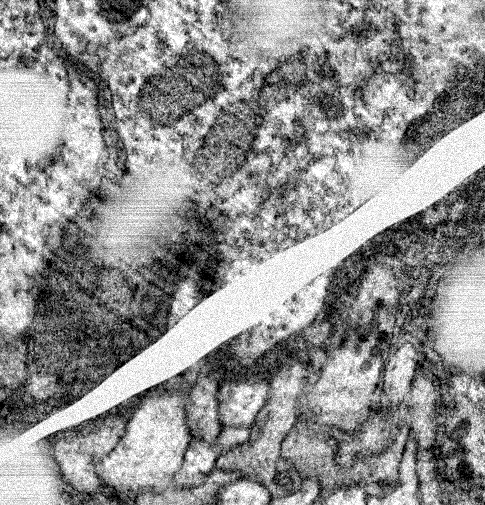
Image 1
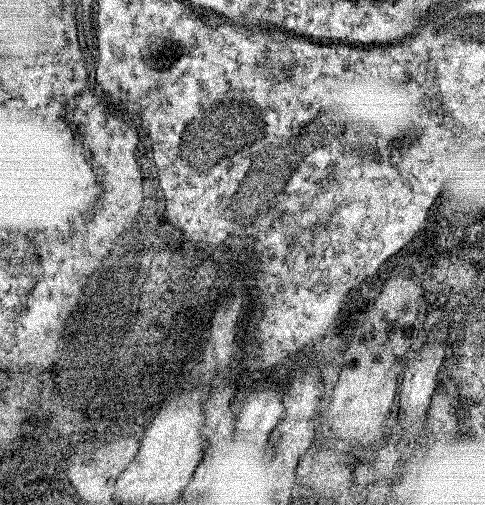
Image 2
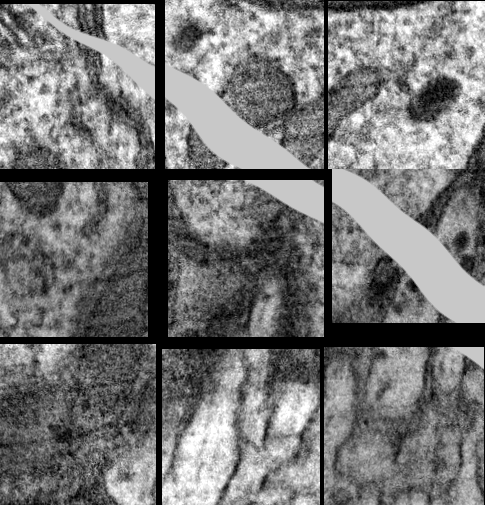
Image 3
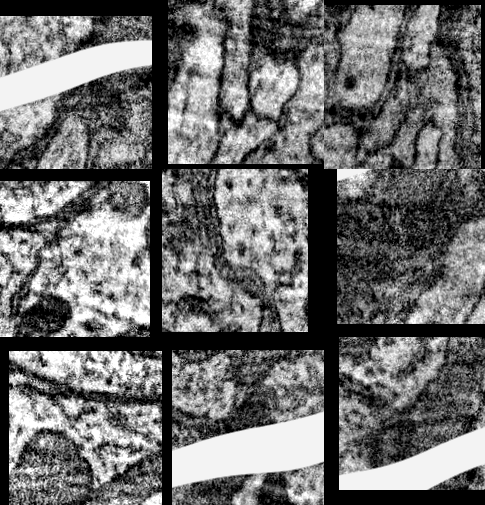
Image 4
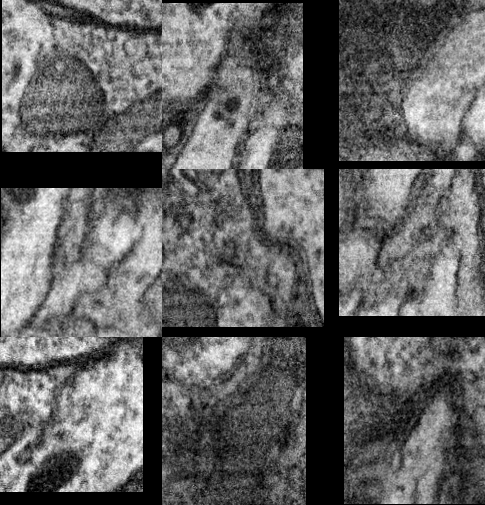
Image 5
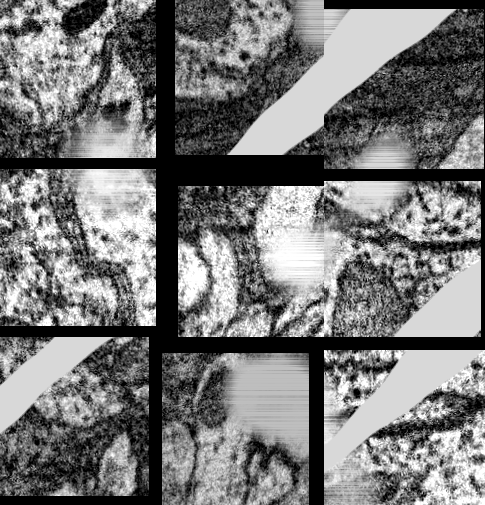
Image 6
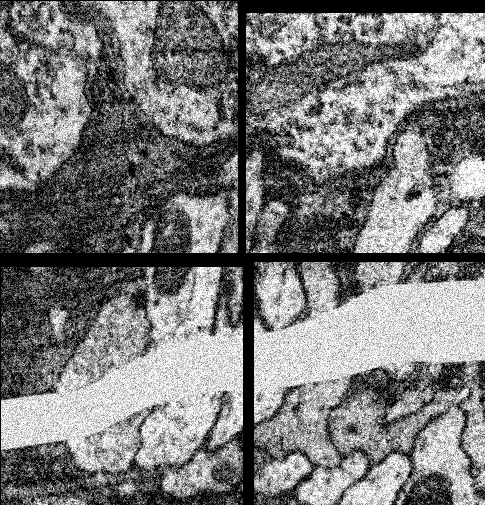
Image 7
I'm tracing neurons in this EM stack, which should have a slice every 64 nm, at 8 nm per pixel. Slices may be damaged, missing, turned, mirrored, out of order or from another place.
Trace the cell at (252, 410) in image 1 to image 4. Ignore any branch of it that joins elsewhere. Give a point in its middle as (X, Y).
(273, 81)

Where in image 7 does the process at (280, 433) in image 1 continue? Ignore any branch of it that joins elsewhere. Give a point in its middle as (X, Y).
(302, 426)

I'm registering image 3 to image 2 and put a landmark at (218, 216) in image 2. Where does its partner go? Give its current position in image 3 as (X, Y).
(238, 226)

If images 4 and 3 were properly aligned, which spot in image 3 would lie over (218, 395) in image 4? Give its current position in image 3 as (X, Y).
(242, 214)

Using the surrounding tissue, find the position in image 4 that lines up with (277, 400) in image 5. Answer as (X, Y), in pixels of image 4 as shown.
(456, 395)

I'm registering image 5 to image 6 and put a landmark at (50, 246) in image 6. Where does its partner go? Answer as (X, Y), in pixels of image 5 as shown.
(231, 211)

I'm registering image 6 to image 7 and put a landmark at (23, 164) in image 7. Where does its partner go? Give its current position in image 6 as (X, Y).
(225, 64)

